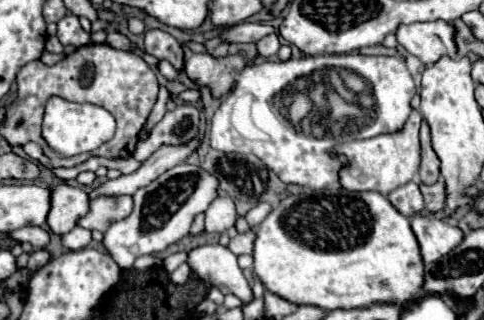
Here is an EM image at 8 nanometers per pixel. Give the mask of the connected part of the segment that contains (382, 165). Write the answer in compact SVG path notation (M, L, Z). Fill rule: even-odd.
M413 109L405 127L391 135L377 135L373 139L363 141L349 141L339 145L335 151L343 153L349 159L349 165L341 169L341 185L349 191L377 191L377 193L391 193L393 189L413 181L419 173L419 127L421 127L421 113Z

